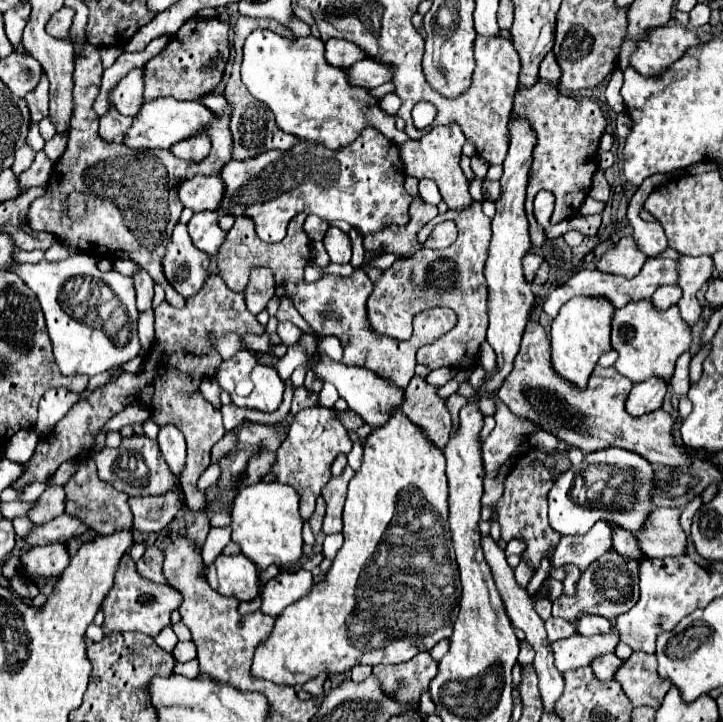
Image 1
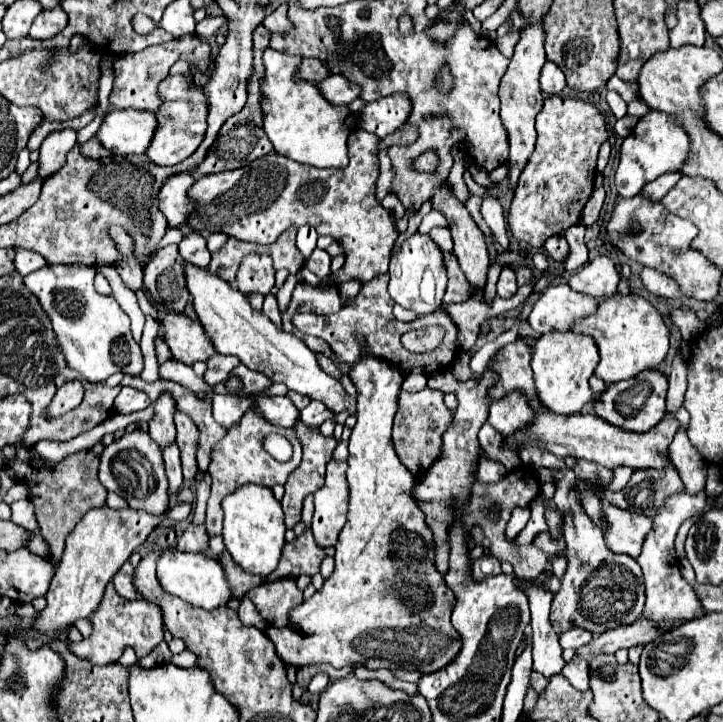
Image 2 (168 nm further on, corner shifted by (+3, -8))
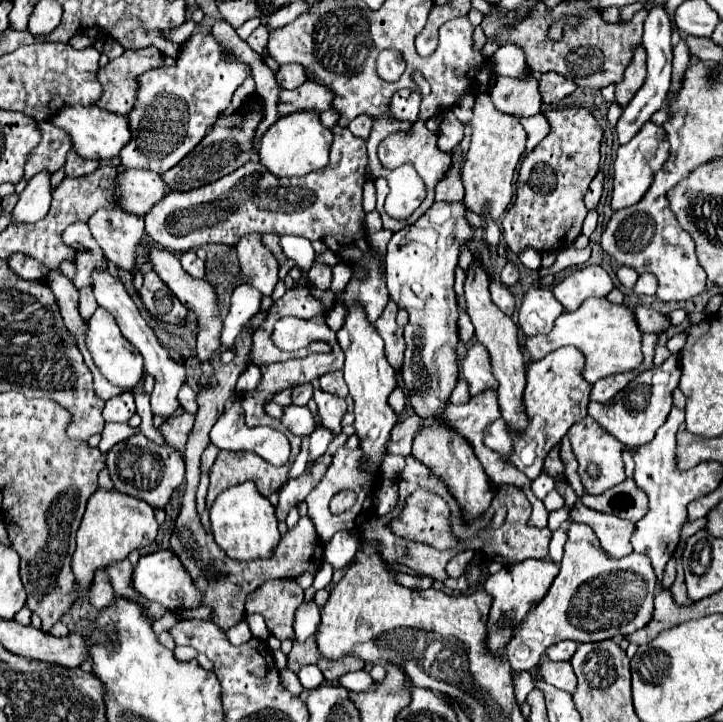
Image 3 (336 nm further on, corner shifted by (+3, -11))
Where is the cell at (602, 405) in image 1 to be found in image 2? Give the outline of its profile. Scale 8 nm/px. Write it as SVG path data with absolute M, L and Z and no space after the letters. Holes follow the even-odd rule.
M517 338L515 342L507 344L499 356L497 364L493 366L499 372L499 382L491 388L491 400L501 400L501 396L511 394L515 390L523 392L529 398L529 406L537 412L543 412L541 400L535 390L533 372L531 372L531 346L527 338Z

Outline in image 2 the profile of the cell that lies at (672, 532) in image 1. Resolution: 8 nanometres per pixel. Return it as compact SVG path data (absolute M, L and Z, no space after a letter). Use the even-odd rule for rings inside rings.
M603 500L603 512L609 522L605 534L607 546L617 554L629 554L631 558L637 558L641 554L645 536L653 528L653 520L641 516L639 512L625 512L607 500Z

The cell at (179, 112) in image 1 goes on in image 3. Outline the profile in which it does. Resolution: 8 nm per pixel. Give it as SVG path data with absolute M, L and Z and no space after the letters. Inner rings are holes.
M67 105L61 107L55 115L49 117L49 123L63 129L73 145L73 151L83 159L113 159L119 155L121 147L129 139L127 119L121 115L113 115L109 111L101 111L99 107L83 107L83 105Z

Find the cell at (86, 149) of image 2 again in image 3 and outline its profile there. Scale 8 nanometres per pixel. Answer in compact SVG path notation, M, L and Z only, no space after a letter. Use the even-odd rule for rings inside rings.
M73 151L67 153L67 161L65 161L65 177L85 177L89 173L93 173L97 169L97 161L87 161L81 159L79 155L73 155Z

